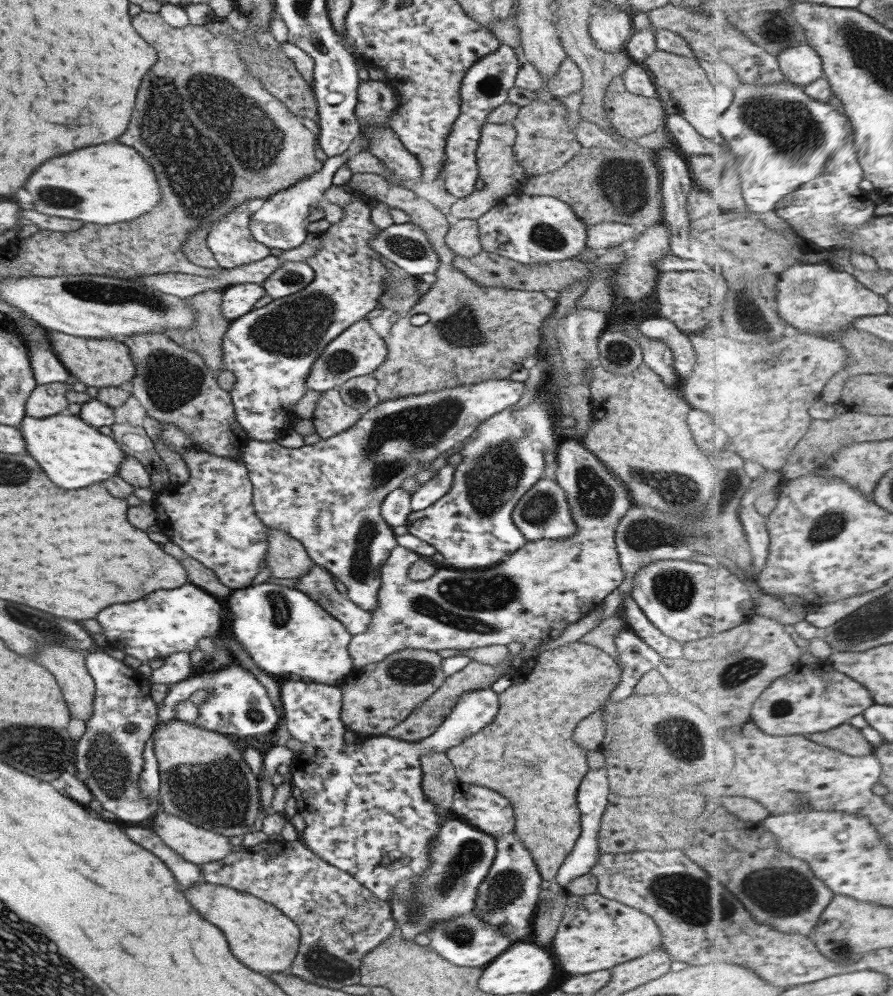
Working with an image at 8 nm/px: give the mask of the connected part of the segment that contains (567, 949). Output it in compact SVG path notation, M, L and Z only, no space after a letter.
M598 892L584 896L566 893L564 901L564 918L560 920L552 948L566 972L584 975L598 972L662 947L663 932L651 916L636 908L604 898Z

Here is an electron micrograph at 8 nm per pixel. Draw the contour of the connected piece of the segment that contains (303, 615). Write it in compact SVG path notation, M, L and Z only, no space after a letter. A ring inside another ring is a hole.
M273 583L251 585L248 588L234 590L229 596L228 609L232 614L232 630L234 638L240 642L248 656L269 676L284 674L286 678L294 673L310 677L320 684L334 685L337 680L343 680L354 669L349 655L349 642L353 637L347 628L336 617L333 617L322 605L300 589Z

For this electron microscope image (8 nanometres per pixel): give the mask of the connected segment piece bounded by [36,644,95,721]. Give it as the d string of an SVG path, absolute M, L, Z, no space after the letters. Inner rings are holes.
M62 644L40 646L36 654L36 660L58 680L70 714L87 721L92 714L95 682L86 668L85 657L86 653Z

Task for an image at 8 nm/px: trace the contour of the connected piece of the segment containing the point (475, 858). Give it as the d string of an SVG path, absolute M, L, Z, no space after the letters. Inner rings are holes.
M460 818L442 822L437 835L431 840L426 876L417 886L413 899L392 897L389 900L393 919L400 924L402 938L414 941L417 934L425 934L433 924L471 912L478 887L484 882L496 853L496 841L489 834Z

